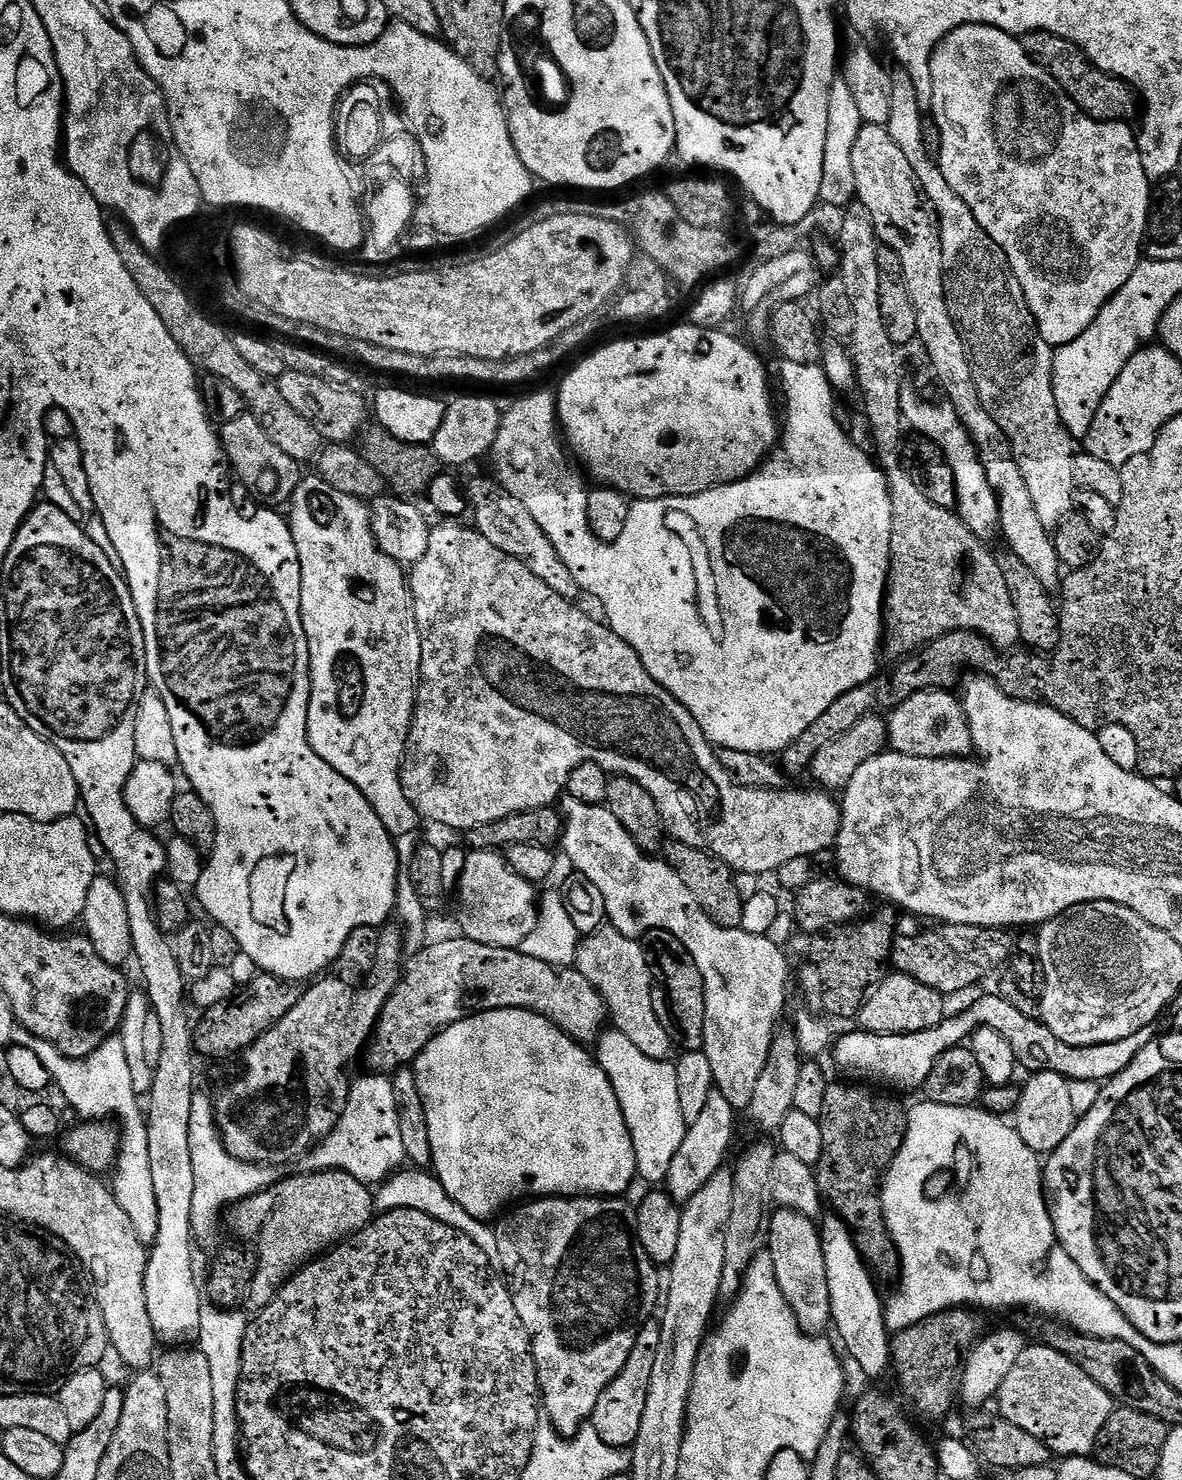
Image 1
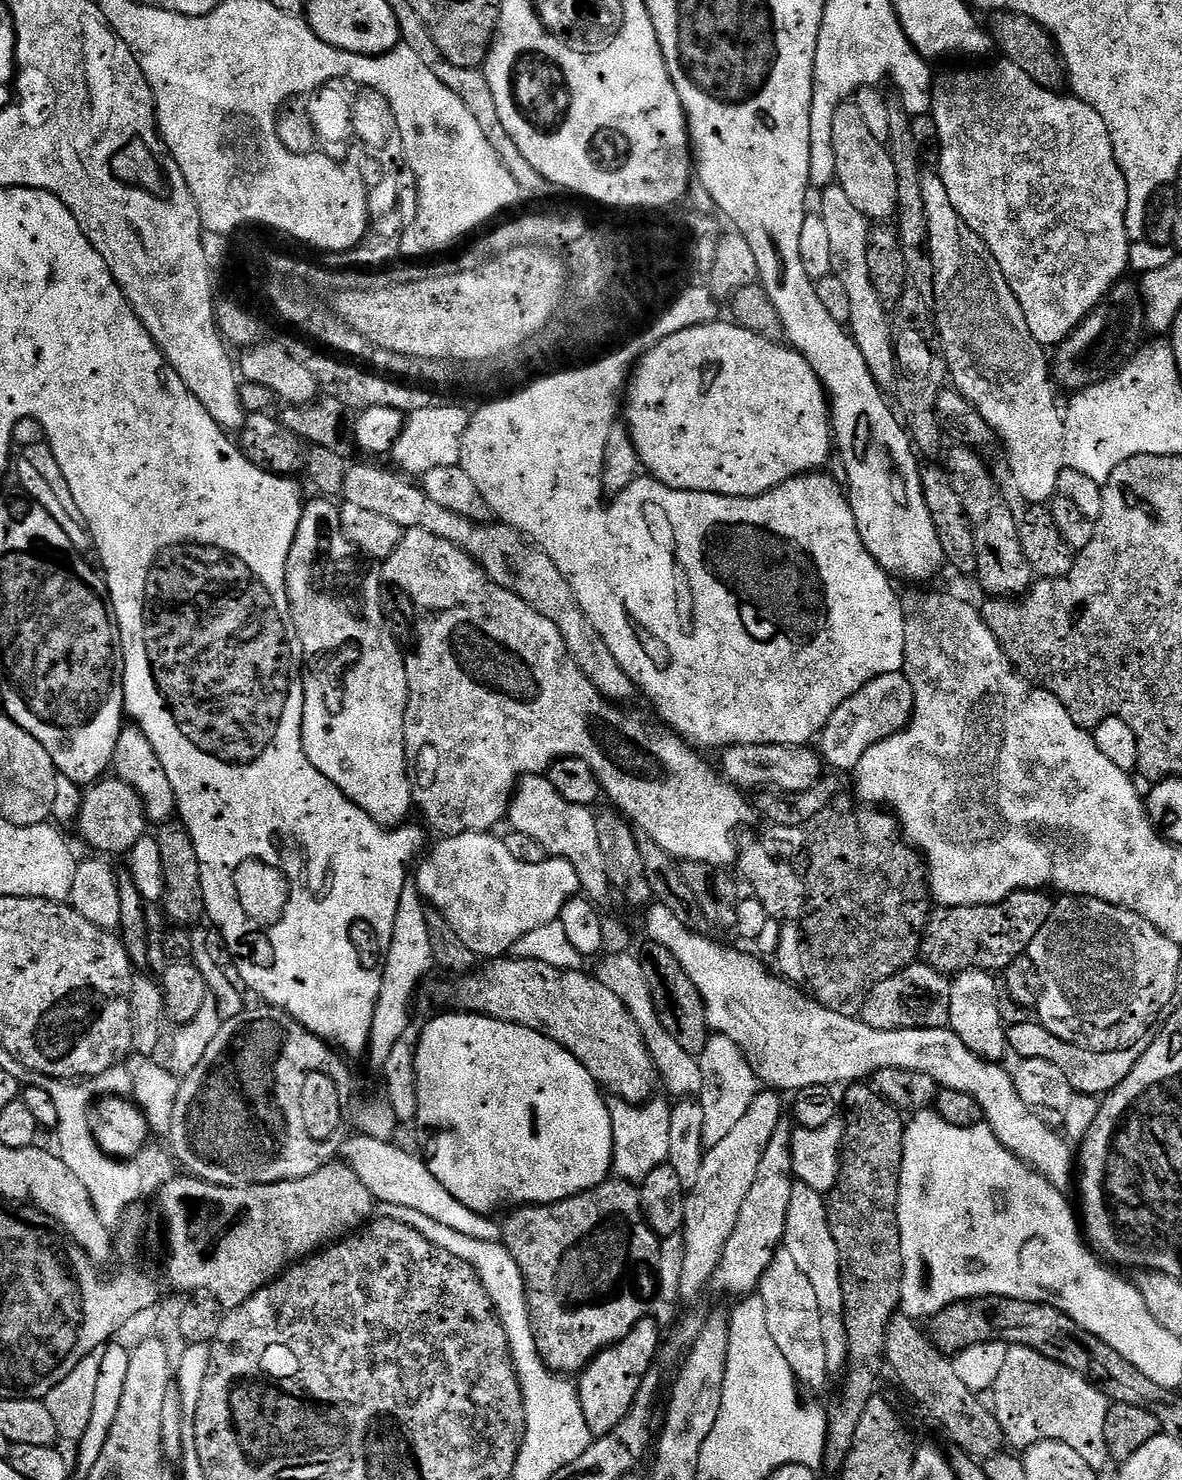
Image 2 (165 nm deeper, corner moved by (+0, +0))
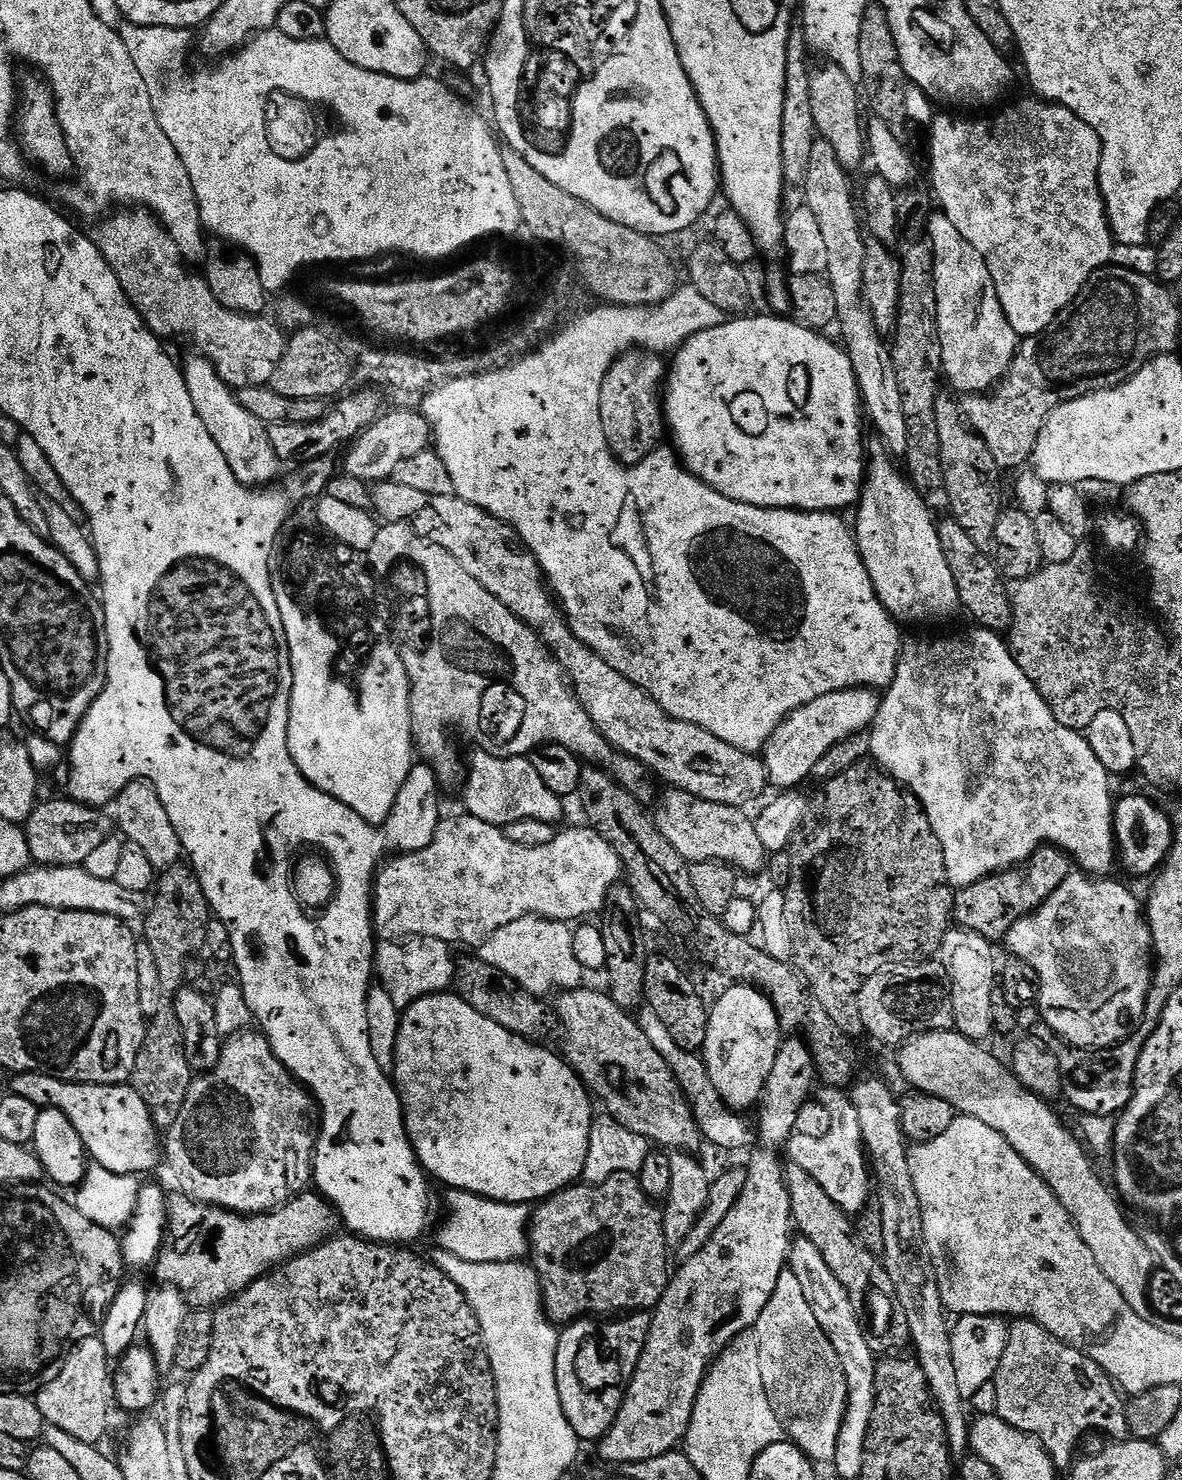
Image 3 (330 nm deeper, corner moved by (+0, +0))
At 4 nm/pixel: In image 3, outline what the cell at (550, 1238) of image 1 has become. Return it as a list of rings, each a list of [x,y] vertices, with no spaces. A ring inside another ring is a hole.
[[[631,1172],[614,1174],[610,1178],[606,1178],[606,1182],[602,1182],[601,1184],[577,1182],[572,1187],[564,1188],[561,1192],[555,1192],[552,1196],[549,1196],[547,1200],[543,1201],[531,1213],[528,1242],[530,1245],[530,1263],[536,1269],[537,1276],[540,1279],[541,1294],[544,1300],[544,1312],[548,1316],[548,1319],[556,1326],[567,1326],[573,1320],[583,1320],[591,1316],[608,1318],[613,1314],[631,1314],[633,1312],[655,1309],[668,1288],[670,1279],[668,1255],[670,1255],[670,1249],[666,1242],[666,1234],[664,1233],[664,1213],[661,1205],[657,1201],[652,1200],[646,1194],[646,1190],[642,1190],[639,1175]]]

